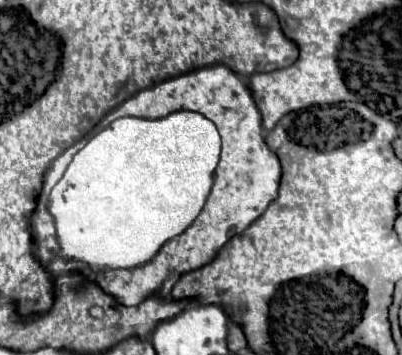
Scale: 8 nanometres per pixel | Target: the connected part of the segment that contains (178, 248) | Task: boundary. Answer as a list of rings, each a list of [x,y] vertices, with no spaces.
[[[210,65],[202,67],[190,73],[184,73],[180,77],[172,77],[162,81],[156,87],[142,89],[130,99],[126,99],[120,107],[110,111],[92,131],[92,135],[100,129],[106,129],[114,119],[120,117],[144,117],[144,119],[158,119],[166,117],[172,111],[198,111],[210,121],[216,123],[220,137],[222,137],[222,155],[220,163],[216,167],[216,177],[212,185],[212,191],[208,195],[208,201],[196,221],[180,235],[170,239],[162,249],[158,251],[158,257],[154,261],[148,261],[146,265],[138,269],[112,269],[106,273],[94,275],[86,271],[86,277],[90,281],[96,281],[106,293],[116,297],[122,305],[138,305],[148,295],[158,291],[162,283],[166,281],[170,271],[176,273],[188,273],[194,271],[208,261],[214,259],[216,251],[234,235],[240,235],[250,223],[254,223],[266,207],[278,197],[280,179],[282,179],[282,163],[278,161],[278,155],[266,145],[264,141],[264,129],[262,129],[262,115],[256,107],[256,101],[252,97],[252,91],[248,83],[234,73],[226,65]]]

